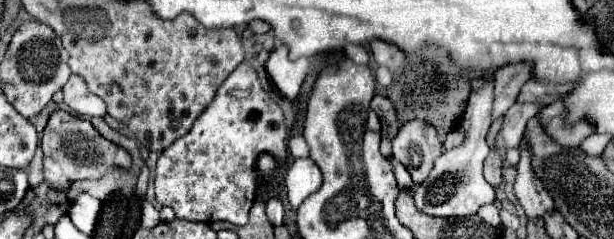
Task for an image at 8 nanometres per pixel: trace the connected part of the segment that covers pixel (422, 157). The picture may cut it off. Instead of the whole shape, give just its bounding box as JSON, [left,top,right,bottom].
[392,121,442,185]

